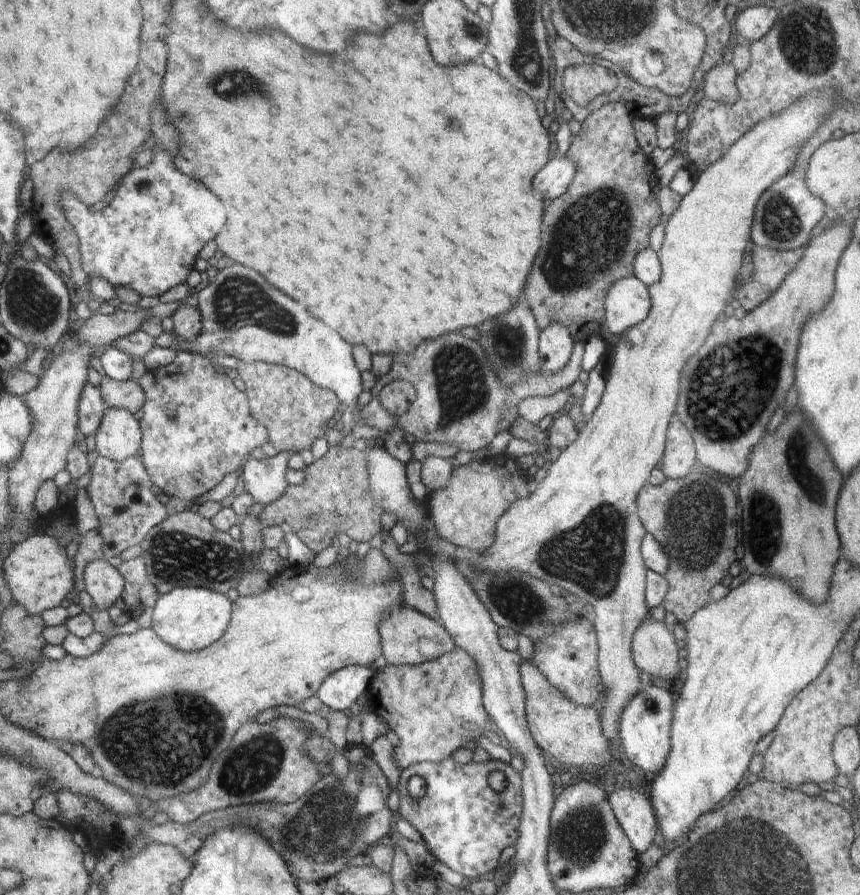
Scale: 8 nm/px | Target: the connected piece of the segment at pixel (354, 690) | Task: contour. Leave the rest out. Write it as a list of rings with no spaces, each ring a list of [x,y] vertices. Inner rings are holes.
[[[350,665],[341,668],[325,678],[317,697],[334,711],[348,713],[358,697],[366,693],[374,672],[371,667]]]

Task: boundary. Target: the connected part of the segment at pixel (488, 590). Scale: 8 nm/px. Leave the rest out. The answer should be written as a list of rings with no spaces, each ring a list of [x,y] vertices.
[[[458,547],[452,553],[452,561],[454,568],[469,582],[498,627],[512,629],[518,634],[526,634],[534,643],[542,641],[559,627],[578,623],[583,616],[586,620],[591,620],[590,615],[588,616],[585,611],[572,610],[564,597],[555,596],[547,583],[539,578],[532,578],[531,574],[518,571],[498,572],[492,569],[482,569],[478,572],[477,565],[483,561],[482,553]]]

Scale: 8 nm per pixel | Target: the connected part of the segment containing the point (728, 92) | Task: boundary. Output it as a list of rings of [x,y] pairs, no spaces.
[[[720,63],[713,66],[706,74],[702,92],[706,99],[732,104],[738,98],[736,86],[737,70],[732,63]]]

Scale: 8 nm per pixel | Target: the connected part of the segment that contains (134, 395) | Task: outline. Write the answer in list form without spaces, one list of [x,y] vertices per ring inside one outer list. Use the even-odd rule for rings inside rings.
[[[106,375],[98,389],[107,408],[126,409],[130,414],[138,412],[146,399],[145,391],[135,379],[117,381]]]

